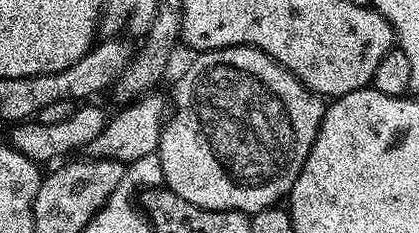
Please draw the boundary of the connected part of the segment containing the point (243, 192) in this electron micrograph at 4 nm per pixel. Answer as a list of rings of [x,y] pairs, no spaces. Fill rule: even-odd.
[[[229,46],[228,48],[224,48],[223,50],[207,50],[205,52],[199,53],[197,55],[198,58],[194,63],[191,64],[190,67],[186,70],[186,75],[183,76],[182,79],[179,80],[178,83],[174,86],[174,102],[172,98],[172,106],[174,110],[172,113],[165,119],[164,125],[162,127],[162,135],[160,136],[160,140],[158,141],[158,148],[156,151],[156,156],[160,160],[160,164],[162,165],[162,180],[163,183],[168,187],[172,192],[176,192],[176,196],[184,196],[184,200],[188,200],[188,204],[196,204],[200,208],[204,208],[205,210],[238,210],[242,214],[255,214],[258,210],[263,210],[264,208],[268,208],[269,206],[279,205],[289,195],[290,189],[292,188],[292,184],[296,184],[296,176],[300,176],[300,168],[304,168],[304,160],[308,160],[308,152],[312,148],[312,144],[316,140],[316,132],[320,128],[320,124],[322,123],[322,112],[324,109],[324,102],[321,97],[317,94],[313,94],[311,90],[307,86],[303,84],[296,76],[292,76],[292,72],[288,72],[283,68],[280,63],[276,60],[272,60],[269,56],[267,56],[264,51],[257,50],[255,46]]]

